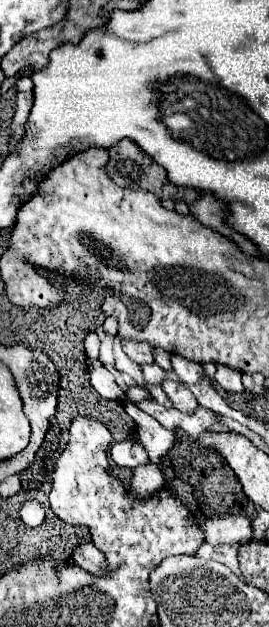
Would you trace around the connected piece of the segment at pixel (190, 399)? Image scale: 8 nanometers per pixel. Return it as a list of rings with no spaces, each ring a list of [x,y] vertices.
[[[165,380],[161,386],[163,386],[163,390],[169,394],[169,398],[171,398],[171,402],[175,404],[177,410],[181,410],[181,412],[185,412],[185,414],[191,414],[191,412],[195,412],[195,410],[199,408],[199,402],[197,402],[195,394],[193,394],[187,386],[183,386],[181,382]]]

